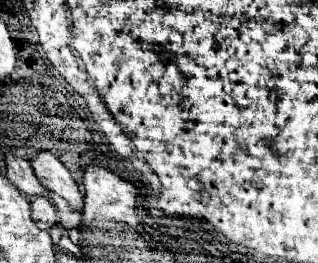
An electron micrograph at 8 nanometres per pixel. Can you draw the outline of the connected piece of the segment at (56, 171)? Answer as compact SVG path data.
M41 151L33 159L29 159L29 163L31 163L35 177L47 191L53 191L59 197L67 199L71 203L71 207L77 211L83 207L83 195L79 193L77 183L73 181L73 177L65 169L65 165L53 153Z

